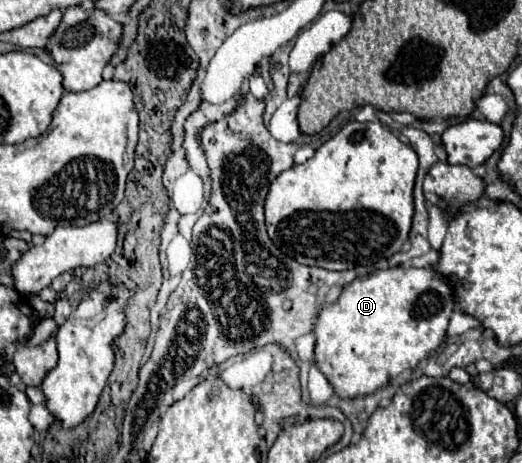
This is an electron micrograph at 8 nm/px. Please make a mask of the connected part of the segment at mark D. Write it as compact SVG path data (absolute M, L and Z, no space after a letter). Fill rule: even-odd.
M400 265L394 269L376 271L368 277L358 277L342 289L342 295L334 305L324 305L318 315L314 327L316 365L334 387L334 393L342 399L376 393L380 387L396 379L404 369L414 369L432 351L436 351L440 343L446 341L452 309L454 309L454 293L446 283L446 279L432 267L416 269Z

